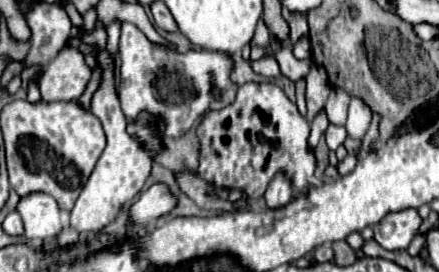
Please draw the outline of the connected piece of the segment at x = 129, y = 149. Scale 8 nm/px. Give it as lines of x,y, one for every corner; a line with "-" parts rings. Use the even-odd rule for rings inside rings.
97,27
91,35
81,29
81,35
89,45
99,45
103,49
99,55
95,55
97,61
101,63
101,67
103,67
103,77
101,77
99,89
93,95
91,113
95,113
103,123
103,129
105,129
105,135
107,135
107,147
101,153
101,157
99,157
89,181
85,183
79,199
75,201
75,207
71,211
71,227
75,231
79,231
79,233
97,233
99,229
109,225
119,215
123,205
129,203
141,191
141,187
145,185
145,181
147,181
147,177
151,173
153,159
127,133
127,119
125,119
125,115
123,115
123,111
119,107
119,97
117,97
115,85
113,85
113,71
111,71
113,63
109,61
109,55
105,51
105,39
107,39
105,29

